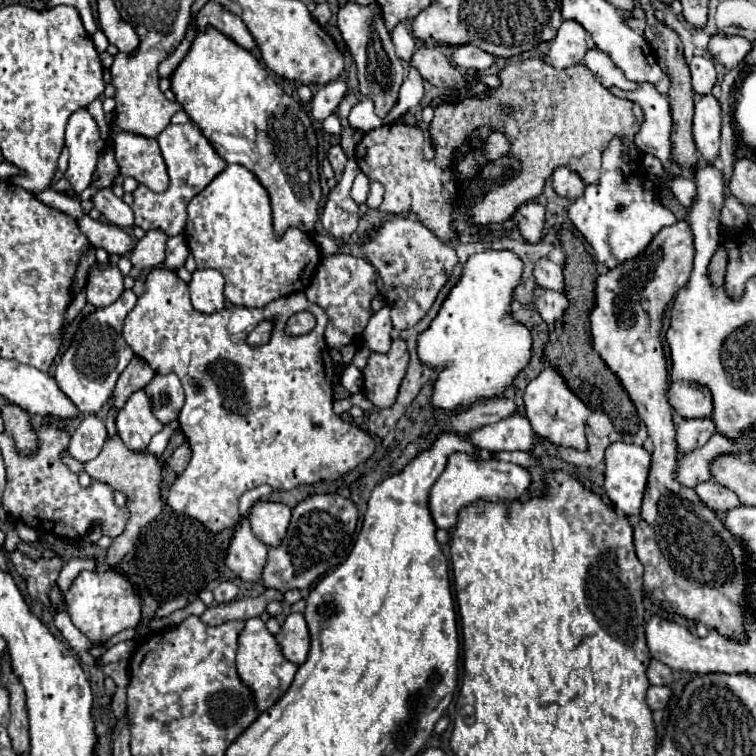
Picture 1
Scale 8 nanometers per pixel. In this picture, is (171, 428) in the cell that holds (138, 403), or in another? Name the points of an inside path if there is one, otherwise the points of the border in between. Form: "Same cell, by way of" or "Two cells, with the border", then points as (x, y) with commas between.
Two cells, with the border (147, 452), (148, 445), (150, 444), (152, 437), (154, 437), (156, 433), (159, 433), (164, 428), (164, 424)

